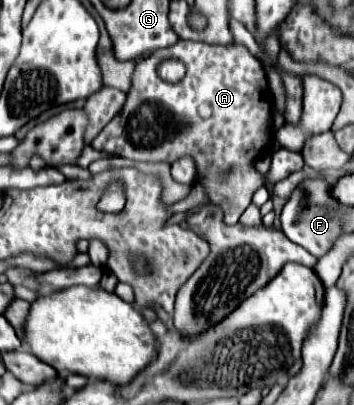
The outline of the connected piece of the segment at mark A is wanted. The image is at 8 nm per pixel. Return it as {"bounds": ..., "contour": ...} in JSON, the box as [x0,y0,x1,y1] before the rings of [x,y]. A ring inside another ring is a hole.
{"bounds":[91,41,271,225],"contour":[[[179,41],[167,51],[155,51],[137,63],[133,87],[125,107],[117,117],[91,141],[93,149],[117,153],[137,161],[169,161],[181,155],[191,155],[197,163],[197,181],[207,187],[213,205],[223,209],[223,221],[235,225],[241,213],[249,207],[253,193],[263,185],[261,173],[253,169],[253,161],[271,153],[271,143],[265,141],[263,127],[271,115],[271,99],[267,77],[261,63],[243,47],[219,47],[201,41]],[[165,59],[181,59],[187,73],[181,81],[163,81],[157,67]],[[147,103],[157,105],[153,127],[169,129],[165,139],[151,141],[147,133]],[[165,111],[173,117],[167,119]]]}

